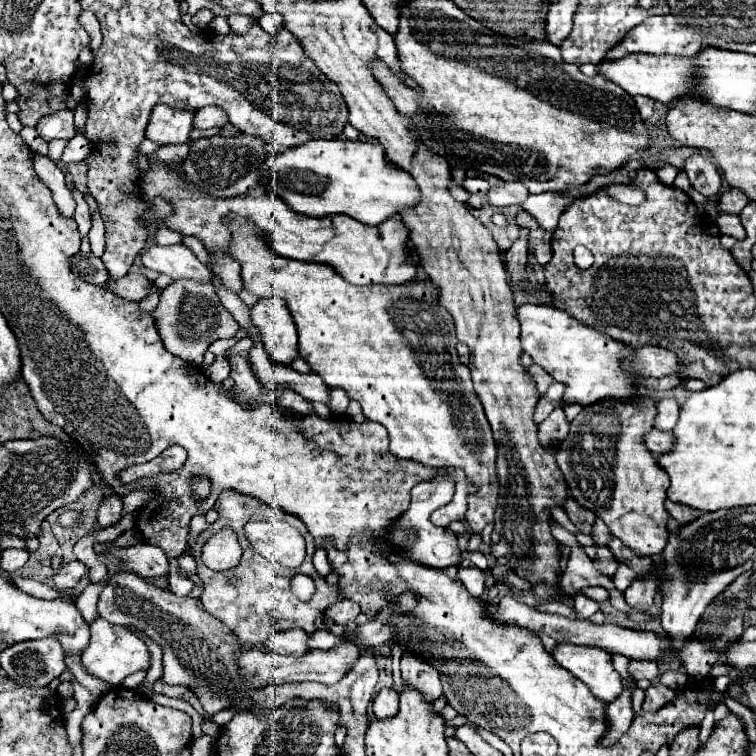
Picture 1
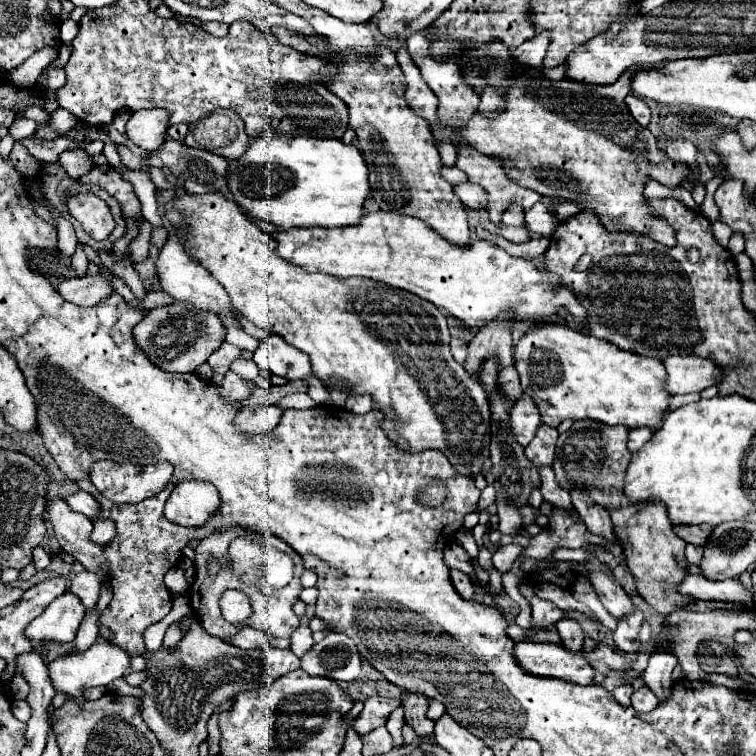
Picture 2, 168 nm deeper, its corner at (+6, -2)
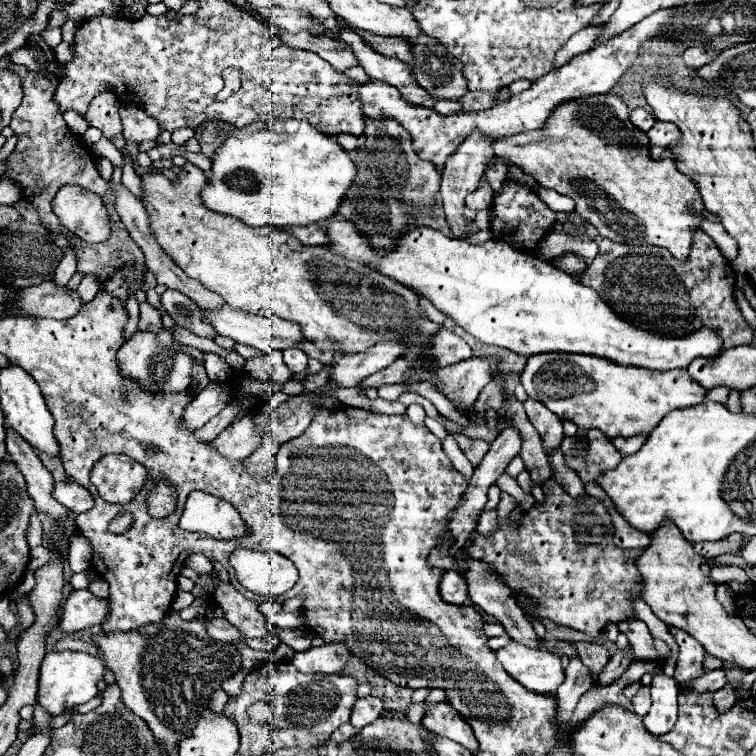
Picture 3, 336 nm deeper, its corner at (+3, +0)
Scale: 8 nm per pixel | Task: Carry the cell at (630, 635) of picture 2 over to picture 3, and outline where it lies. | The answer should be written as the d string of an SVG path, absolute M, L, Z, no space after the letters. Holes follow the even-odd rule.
M632 648L626 650L626 652L620 652L620 650L618 650L618 652L610 658L610 662L606 664L606 668L598 674L596 684L600 684L600 686L612 684L616 678L620 678L620 676L624 674L624 670L628 668L630 662L632 662Z

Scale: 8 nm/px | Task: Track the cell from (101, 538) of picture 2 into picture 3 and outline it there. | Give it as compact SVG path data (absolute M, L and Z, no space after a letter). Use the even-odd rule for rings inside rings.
M76 534L70 540L70 554L68 554L68 564L74 572L84 572L90 568L90 558L92 558L92 550L88 540L82 538L82 534Z

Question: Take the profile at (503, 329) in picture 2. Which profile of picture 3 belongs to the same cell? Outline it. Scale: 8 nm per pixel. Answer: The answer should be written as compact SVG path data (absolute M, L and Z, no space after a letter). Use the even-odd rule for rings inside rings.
M468 358L448 368L428 374L438 392L442 392L458 410L468 412L480 390L490 382L496 370L496 358Z

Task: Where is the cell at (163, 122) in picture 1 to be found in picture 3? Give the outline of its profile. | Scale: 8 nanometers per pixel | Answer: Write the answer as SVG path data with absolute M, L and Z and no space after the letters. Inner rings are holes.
M122 104L120 120L122 120L122 136L126 138L126 142L136 142L136 144L152 142L160 134L158 122L138 106Z

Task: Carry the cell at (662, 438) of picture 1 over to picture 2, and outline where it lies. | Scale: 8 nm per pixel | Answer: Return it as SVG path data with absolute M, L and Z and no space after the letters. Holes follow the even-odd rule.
M645 426L629 430L629 450L631 450L631 452L641 450L641 448L651 440L651 436L653 436L653 430L649 430L649 428L645 428Z

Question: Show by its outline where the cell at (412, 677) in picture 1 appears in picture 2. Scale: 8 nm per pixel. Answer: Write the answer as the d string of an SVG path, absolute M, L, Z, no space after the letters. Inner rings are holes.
M403 692L401 702L405 710L405 720L415 728L417 736L431 736L433 722L425 716L429 708L429 696L421 696L421 692Z

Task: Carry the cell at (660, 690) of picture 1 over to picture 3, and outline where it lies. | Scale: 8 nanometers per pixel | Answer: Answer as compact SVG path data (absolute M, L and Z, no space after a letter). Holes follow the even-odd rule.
M640 686L638 694L632 698L632 710L634 710L640 718L644 718L644 716L648 714L648 710L650 710L650 704L652 704L650 688L648 688L648 686Z

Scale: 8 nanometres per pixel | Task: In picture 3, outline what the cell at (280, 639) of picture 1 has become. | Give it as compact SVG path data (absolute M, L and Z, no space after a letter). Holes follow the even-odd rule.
M204 618L204 622L206 622L208 636L212 636L214 640L224 640L224 642L242 640L242 636L236 632L236 628L232 624L228 624L224 618Z

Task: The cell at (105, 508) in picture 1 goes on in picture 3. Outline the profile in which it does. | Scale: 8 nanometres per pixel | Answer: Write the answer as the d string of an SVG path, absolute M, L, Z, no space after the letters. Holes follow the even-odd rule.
M54 482L52 496L74 514L86 512L94 506L94 500L92 500L90 492L76 482Z

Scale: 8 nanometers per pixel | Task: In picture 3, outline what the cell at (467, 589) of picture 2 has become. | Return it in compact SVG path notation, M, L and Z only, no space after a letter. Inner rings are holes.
M456 570L444 572L444 578L440 580L440 598L444 598L444 602L456 604L456 606L466 602L468 586L466 586L464 578Z

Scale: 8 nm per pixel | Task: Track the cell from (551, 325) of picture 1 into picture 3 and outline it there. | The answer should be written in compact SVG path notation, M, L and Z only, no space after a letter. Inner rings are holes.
M538 354L538 356L532 356L532 358L528 358L528 362L526 362L526 368L524 368L524 372L522 372L522 378L520 378L520 382L522 382L522 386L524 386L524 390L526 390L526 394L528 394L528 398L532 398L532 400L538 400L538 402L542 402L548 410L552 410L560 420L572 420L574 424L578 424L578 428L598 428L598 430L602 430L602 434L604 436L608 436L608 438L614 438L614 436L618 436L618 434L622 434L622 436L638 436L638 434L644 434L644 436L648 436L656 426L658 426L658 422L668 414L668 412L672 412L672 410L678 410L678 408L688 408L688 406L698 406L698 404L702 404L704 402L704 396L706 396L706 392L708 390L704 390L696 380L692 380L690 376L688 376L688 372L686 370L670 370L670 372L656 372L656 370L648 370L648 368L636 368L636 366L618 366L618 364L614 364L614 362L608 362L608 360L604 360L604 358L596 358L596 356L584 356L584 354Z

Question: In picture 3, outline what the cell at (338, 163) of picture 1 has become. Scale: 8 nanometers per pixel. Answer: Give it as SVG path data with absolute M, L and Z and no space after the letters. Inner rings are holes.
M278 120L274 124L254 122L244 128L234 128L224 144L212 154L212 174L200 192L204 206L218 214L240 218L248 226L294 226L294 224L324 224L332 218L350 188L356 166L348 152L342 150L336 138L320 134L304 120ZM274 124L298 124L294 134L276 132Z

